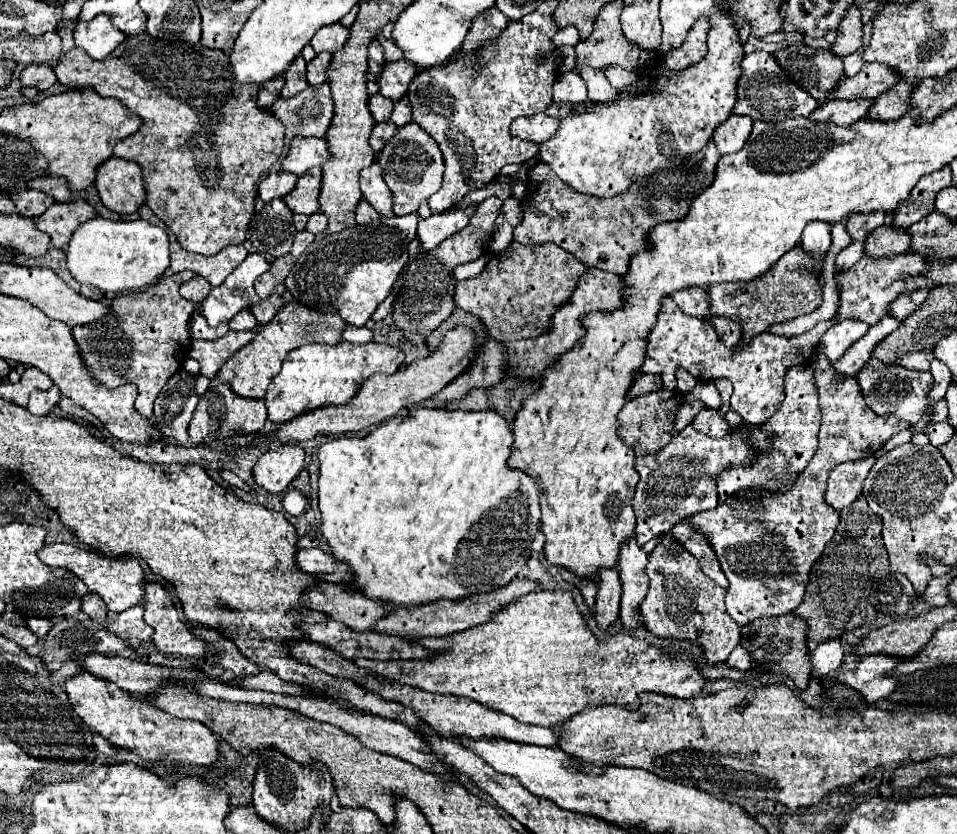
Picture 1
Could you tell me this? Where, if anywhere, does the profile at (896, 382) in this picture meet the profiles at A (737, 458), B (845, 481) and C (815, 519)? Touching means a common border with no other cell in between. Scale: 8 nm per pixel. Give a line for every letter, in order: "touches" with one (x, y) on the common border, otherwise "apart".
A: apart
B: apart
C: touches (874, 411)

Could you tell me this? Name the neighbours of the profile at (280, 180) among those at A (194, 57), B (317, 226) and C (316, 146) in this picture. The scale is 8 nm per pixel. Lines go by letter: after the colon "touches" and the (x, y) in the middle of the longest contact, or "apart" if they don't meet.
A: touches (258, 183)
B: apart
C: touches (290, 172)

